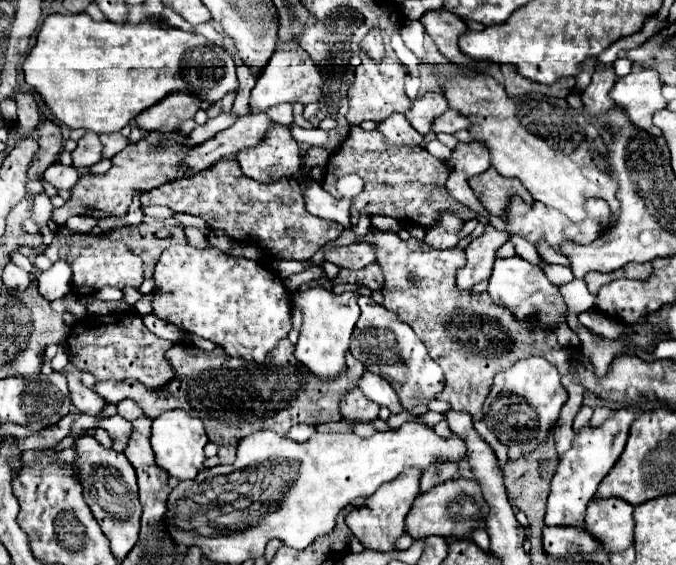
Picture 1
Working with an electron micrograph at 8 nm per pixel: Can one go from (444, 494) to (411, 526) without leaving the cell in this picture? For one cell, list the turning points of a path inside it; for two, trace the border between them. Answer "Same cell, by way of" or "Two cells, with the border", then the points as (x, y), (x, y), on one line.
Same cell, by way of (421, 505)

